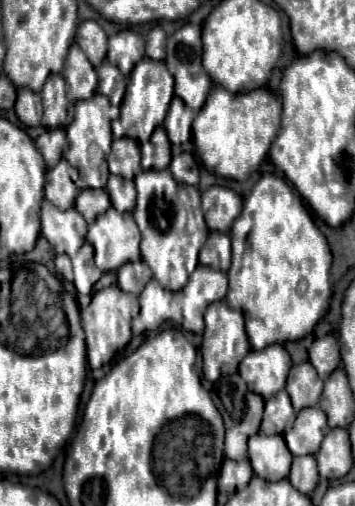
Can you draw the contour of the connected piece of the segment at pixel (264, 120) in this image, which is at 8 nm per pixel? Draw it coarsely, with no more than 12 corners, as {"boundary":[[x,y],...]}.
{"boundary":[[214,86],[192,126],[212,174],[246,180],[278,132],[280,98]]}

